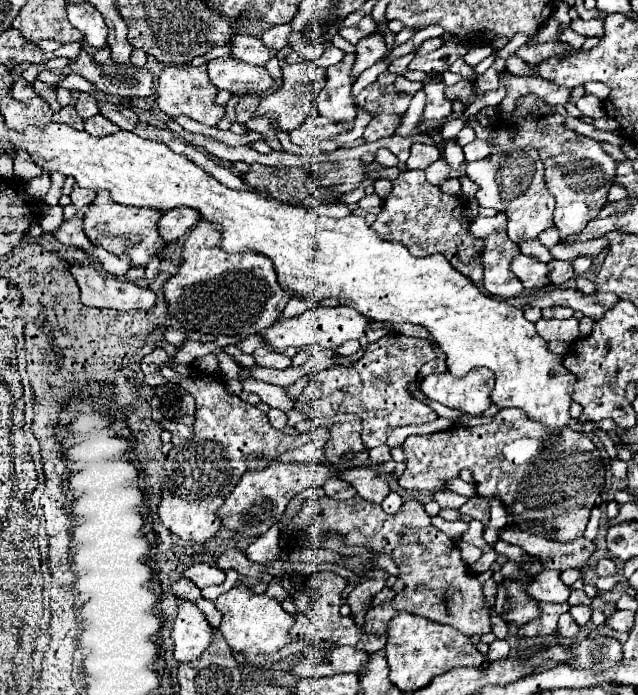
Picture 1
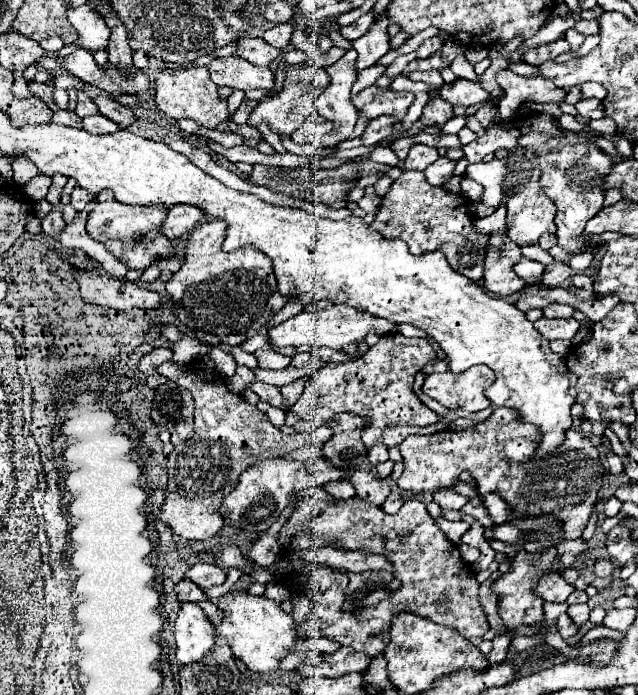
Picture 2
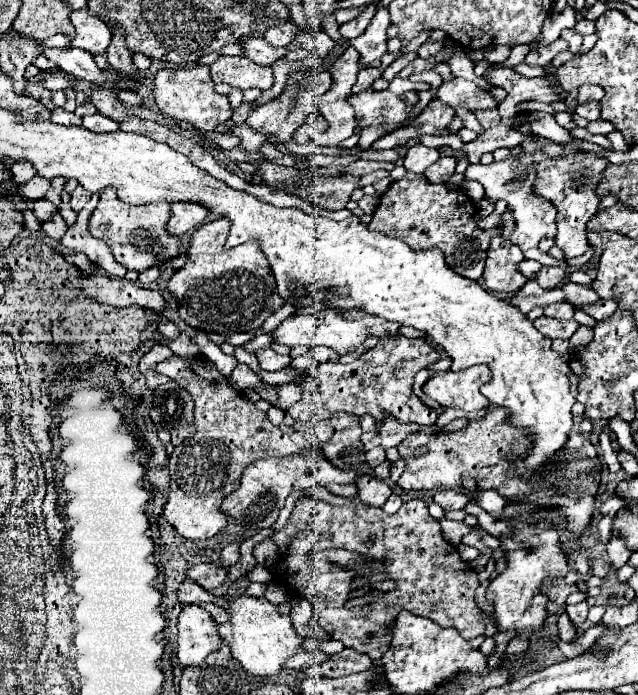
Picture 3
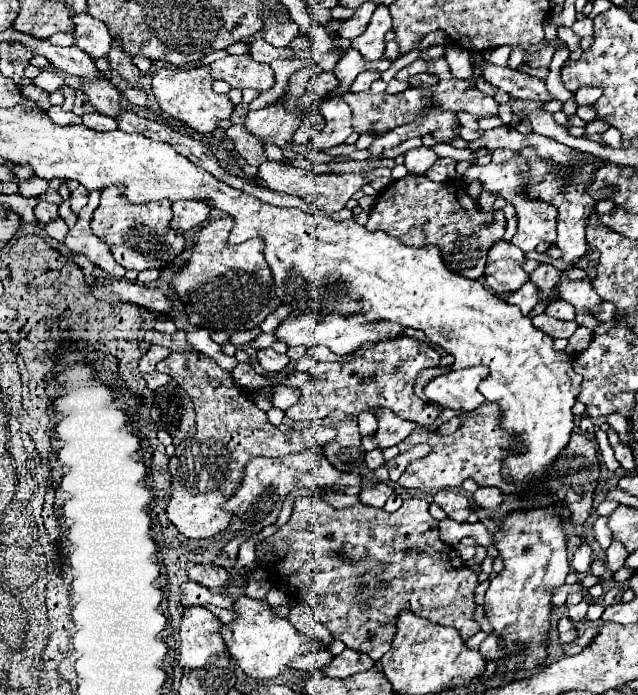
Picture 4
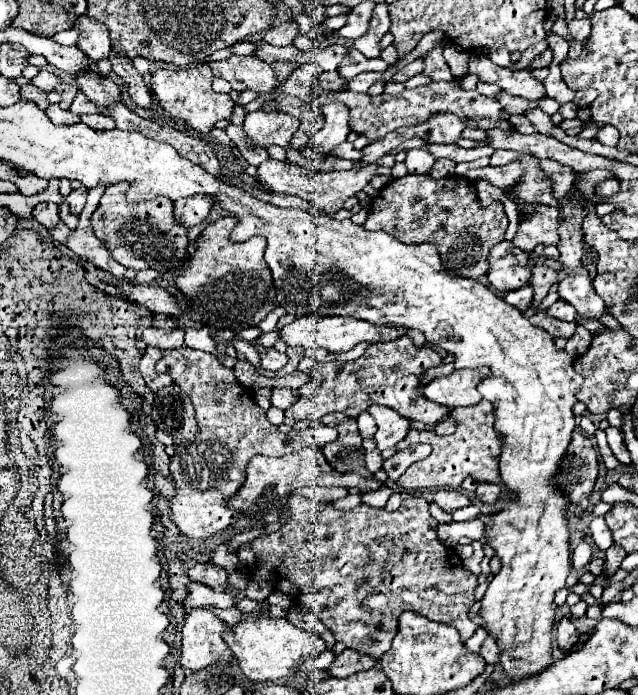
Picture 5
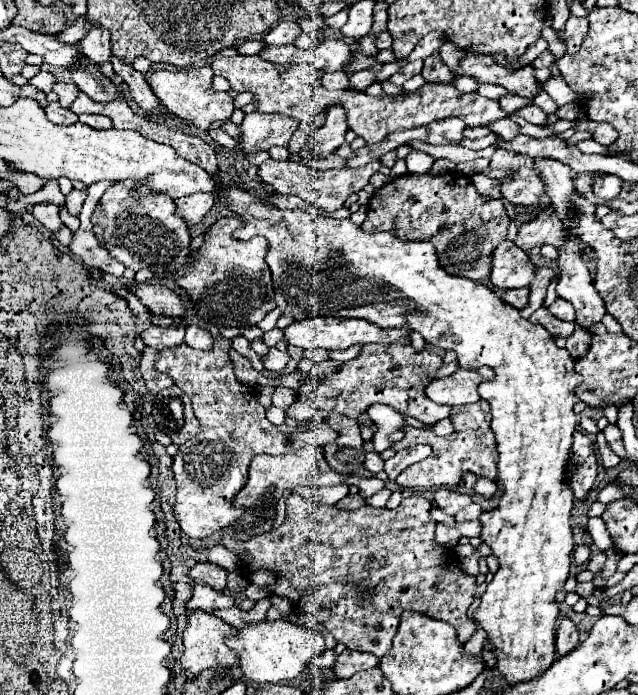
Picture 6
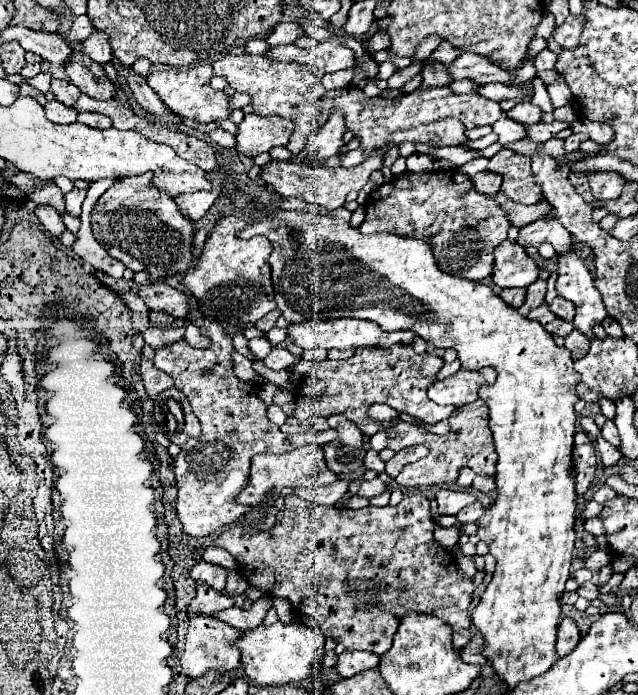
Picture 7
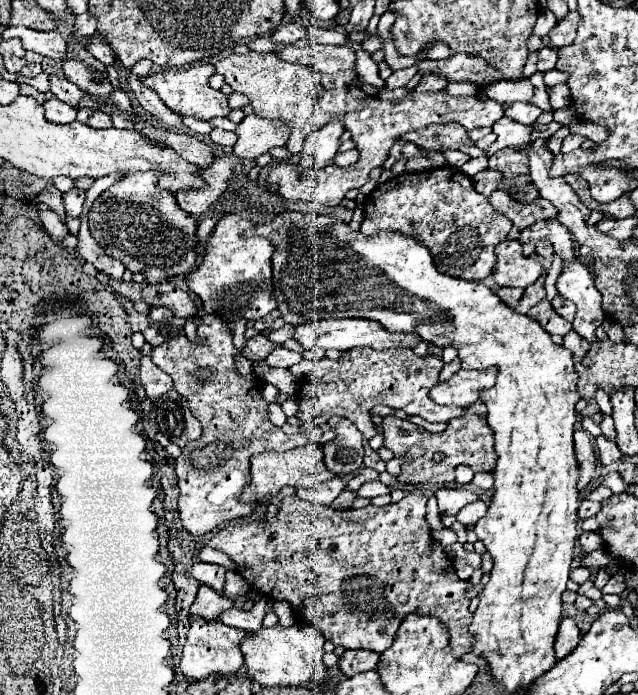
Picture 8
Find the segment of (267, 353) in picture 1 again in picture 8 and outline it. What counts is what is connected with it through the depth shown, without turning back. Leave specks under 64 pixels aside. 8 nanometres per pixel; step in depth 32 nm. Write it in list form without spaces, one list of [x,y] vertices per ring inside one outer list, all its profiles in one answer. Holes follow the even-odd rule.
[[[278,346],[278,348],[274,348],[274,350],[268,354],[266,362],[268,362],[270,366],[274,366],[274,368],[290,368],[290,366],[294,366],[294,364],[300,362],[300,356],[302,356],[302,354],[292,352],[292,350],[284,348],[284,346]]]

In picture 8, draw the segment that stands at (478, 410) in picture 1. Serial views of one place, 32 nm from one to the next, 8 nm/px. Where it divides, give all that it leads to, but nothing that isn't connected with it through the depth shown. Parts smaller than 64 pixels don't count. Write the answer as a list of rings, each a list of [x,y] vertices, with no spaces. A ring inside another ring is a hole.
[[[498,368],[484,370],[460,370],[450,380],[440,382],[430,390],[430,398],[436,404],[446,406],[470,406],[480,398],[480,390],[496,382]]]

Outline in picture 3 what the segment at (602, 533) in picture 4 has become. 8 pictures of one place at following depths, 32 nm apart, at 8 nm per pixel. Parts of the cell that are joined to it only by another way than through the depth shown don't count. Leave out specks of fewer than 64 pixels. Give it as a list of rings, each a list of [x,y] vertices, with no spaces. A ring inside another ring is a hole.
[[[602,516],[596,524],[596,532],[598,532],[598,538],[602,544],[608,544],[610,538],[612,538],[612,522],[610,522],[610,516]]]

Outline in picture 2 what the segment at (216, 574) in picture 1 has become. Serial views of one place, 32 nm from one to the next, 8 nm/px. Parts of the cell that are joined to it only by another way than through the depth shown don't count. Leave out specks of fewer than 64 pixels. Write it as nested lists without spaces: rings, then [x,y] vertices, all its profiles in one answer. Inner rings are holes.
[[[196,564],[186,572],[186,578],[190,578],[194,584],[200,588],[210,588],[210,586],[220,586],[226,580],[226,570],[214,564]]]

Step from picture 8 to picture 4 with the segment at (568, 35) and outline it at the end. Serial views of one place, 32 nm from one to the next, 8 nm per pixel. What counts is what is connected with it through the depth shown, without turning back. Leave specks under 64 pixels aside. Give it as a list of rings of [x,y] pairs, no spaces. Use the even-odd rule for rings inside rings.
[[[590,18],[576,20],[576,22],[572,24],[572,30],[574,30],[574,34],[578,34],[580,38],[584,38],[584,36],[590,36],[590,34],[592,34],[592,20],[590,20]]]

